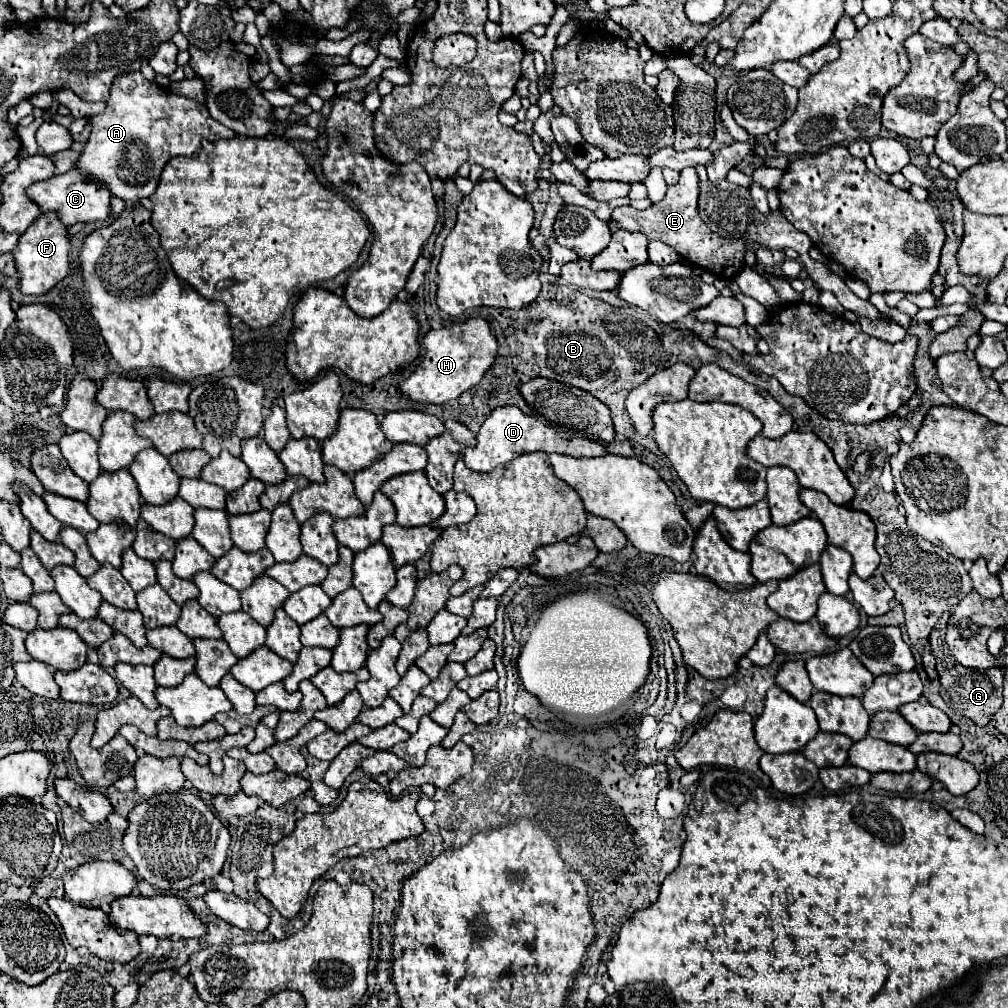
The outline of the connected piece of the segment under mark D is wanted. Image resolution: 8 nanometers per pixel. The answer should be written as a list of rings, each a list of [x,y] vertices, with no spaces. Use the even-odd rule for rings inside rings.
[[[503,406],[503,408],[495,408],[487,416],[487,420],[483,422],[483,426],[481,426],[481,430],[477,434],[477,444],[465,450],[463,460],[475,472],[491,472],[493,468],[513,460],[519,454],[537,452],[537,450],[543,450],[547,454],[549,452],[559,452],[559,454],[567,454],[567,456],[575,456],[575,458],[585,458],[585,456],[591,458],[591,456],[605,456],[607,454],[605,446],[595,442],[595,440],[579,438],[579,436],[563,438],[545,420],[529,416],[529,414],[525,414],[523,410],[519,410],[515,406]]]

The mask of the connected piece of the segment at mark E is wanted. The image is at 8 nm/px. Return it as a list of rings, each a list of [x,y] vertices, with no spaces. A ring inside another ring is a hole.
[[[685,168],[681,172],[681,178],[677,184],[669,186],[665,198],[661,202],[655,202],[651,208],[639,212],[633,206],[619,206],[611,214],[611,222],[615,222],[619,228],[629,232],[641,232],[649,240],[661,240],[669,246],[673,246],[683,260],[687,260],[693,266],[701,266],[715,276],[729,280],[733,278],[745,264],[745,240],[727,240],[711,230],[701,222],[699,210],[699,176],[695,168]]]

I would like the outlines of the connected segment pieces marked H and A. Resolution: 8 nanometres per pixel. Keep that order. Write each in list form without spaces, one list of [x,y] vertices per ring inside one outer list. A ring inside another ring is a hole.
[[[469,318],[467,322],[453,324],[449,328],[429,330],[423,338],[423,348],[423,358],[419,360],[413,374],[399,384],[399,388],[415,402],[445,404],[473,388],[483,378],[497,358],[499,344],[485,318]]]
[[[141,72],[115,78],[107,110],[89,116],[89,122],[93,122],[93,130],[77,168],[95,180],[107,182],[109,190],[125,202],[149,198],[155,192],[161,170],[169,158],[193,156],[201,150],[201,140],[217,142],[235,136],[233,130],[215,122],[215,118],[207,114],[207,104],[151,84]]]

